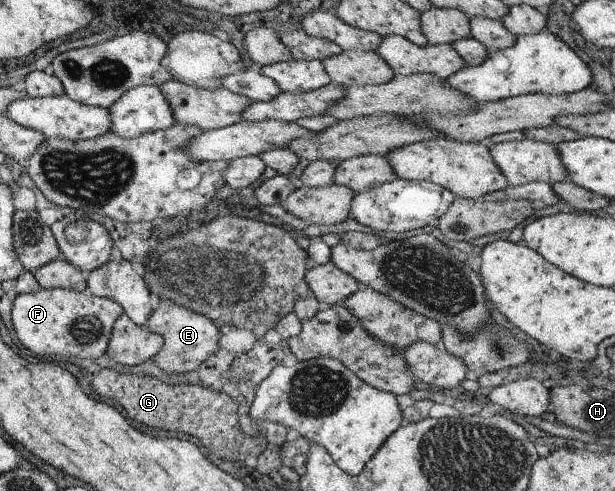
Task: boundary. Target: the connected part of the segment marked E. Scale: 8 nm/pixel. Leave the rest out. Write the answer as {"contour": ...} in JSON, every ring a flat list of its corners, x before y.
{"contour":[[167,299,161,300,159,307,152,311,147,327,153,333,159,333,163,337,164,345,153,360,161,371,169,375,195,371,209,355,217,353,220,349,219,345,223,343,217,337,217,329,214,328,213,321,201,316,201,313,181,307]]}

